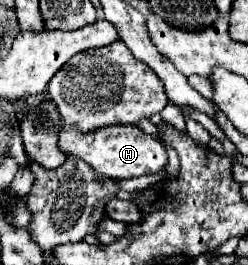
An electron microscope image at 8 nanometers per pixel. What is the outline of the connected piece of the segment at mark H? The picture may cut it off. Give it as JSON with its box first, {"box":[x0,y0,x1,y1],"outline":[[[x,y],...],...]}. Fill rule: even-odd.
{"box":[59,126,167,178],"outline":[[[113,126],[113,128],[101,128],[97,132],[89,132],[87,136],[79,136],[73,132],[73,128],[61,128],[59,132],[59,148],[65,154],[81,156],[91,168],[109,178],[135,178],[143,174],[157,174],[165,170],[167,166],[167,152],[165,146],[155,140],[153,136],[145,134],[139,126]]]}

